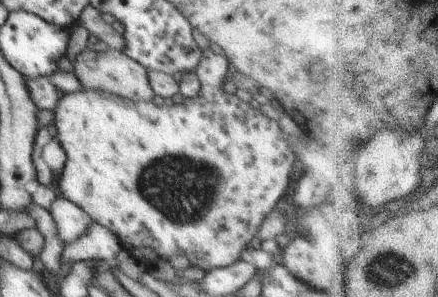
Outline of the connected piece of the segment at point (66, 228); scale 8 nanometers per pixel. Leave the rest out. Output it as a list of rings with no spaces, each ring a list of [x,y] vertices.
[[[64,196],[55,198],[48,210],[55,221],[57,235],[64,245],[77,241],[83,233],[87,233],[93,222],[81,207]]]

